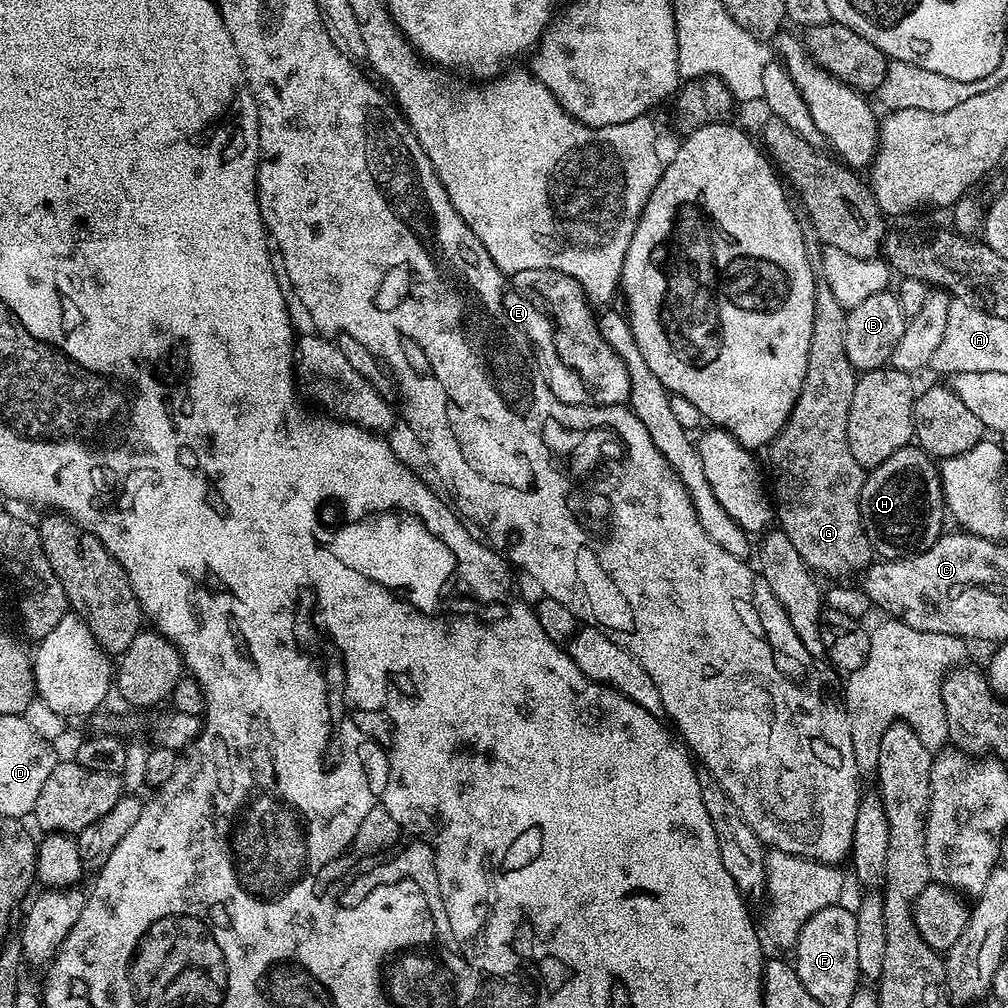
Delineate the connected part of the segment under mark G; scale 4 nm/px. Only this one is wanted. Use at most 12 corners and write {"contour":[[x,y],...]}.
{"contour":[[823,278],[766,448],[779,531],[821,577],[874,563],[846,434],[858,375]]}

